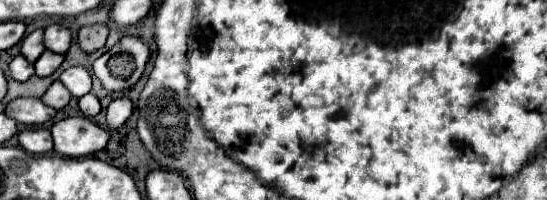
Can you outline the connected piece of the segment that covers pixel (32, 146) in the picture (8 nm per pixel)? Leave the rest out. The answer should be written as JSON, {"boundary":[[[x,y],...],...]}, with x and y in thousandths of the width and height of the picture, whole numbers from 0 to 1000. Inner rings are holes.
{"boundary":[[[57,640],[35,660],[35,720],[57,770],[86,770],[97,750],[93,660],[86,640]]]}

